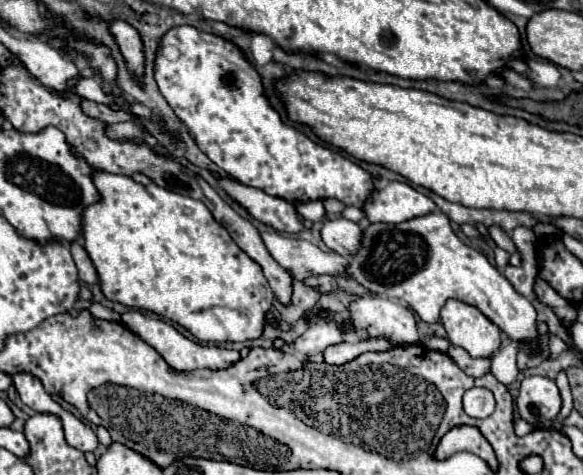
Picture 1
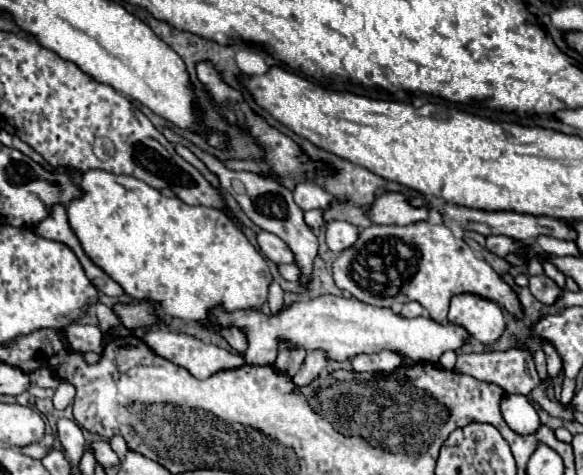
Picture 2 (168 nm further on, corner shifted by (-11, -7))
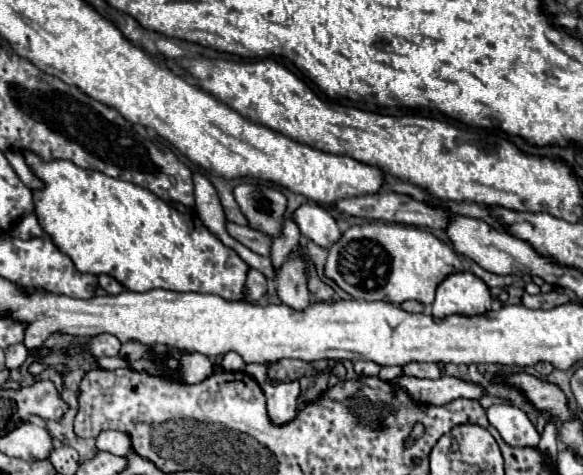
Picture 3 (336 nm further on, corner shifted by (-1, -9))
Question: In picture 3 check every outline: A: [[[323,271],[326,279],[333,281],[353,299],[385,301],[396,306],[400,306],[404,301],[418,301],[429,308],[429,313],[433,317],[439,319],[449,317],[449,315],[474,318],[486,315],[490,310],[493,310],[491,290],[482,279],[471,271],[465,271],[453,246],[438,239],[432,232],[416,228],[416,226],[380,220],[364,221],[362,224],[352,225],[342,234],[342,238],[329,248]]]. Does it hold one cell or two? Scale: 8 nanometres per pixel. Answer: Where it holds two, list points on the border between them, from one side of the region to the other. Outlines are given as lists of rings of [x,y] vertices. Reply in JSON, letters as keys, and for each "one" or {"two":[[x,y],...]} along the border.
{"A":{"two":[[464,270],[450,274],[437,287],[433,302],[429,308]]}}

